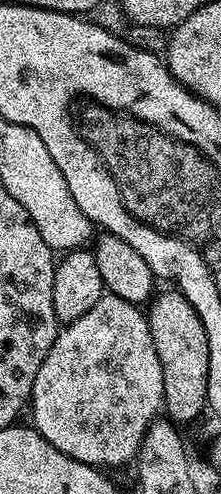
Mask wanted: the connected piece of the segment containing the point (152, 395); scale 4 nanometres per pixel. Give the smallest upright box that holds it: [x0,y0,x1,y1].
[28,295,164,467]

